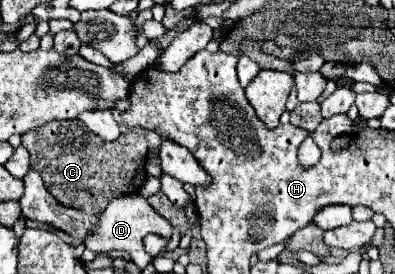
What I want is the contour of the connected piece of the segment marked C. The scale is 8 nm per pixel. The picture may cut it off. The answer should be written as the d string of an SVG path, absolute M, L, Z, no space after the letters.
M78 119L52 121L40 129L24 133L22 145L30 151L30 167L42 175L54 199L90 215L98 215L112 195L138 191L146 179L144 165L148 157L148 141L136 131L106 143Z

